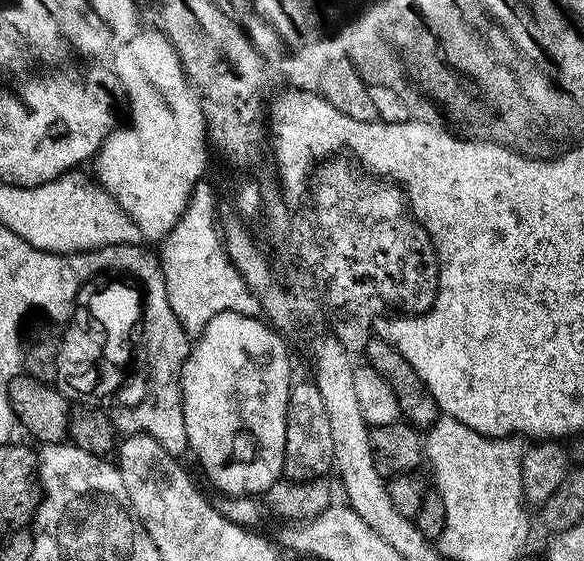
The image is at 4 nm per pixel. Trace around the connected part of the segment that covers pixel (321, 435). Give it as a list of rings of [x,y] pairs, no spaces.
[[[312,381],[295,382],[290,388],[287,405],[287,433],[284,440],[284,461],[282,474],[287,480],[306,483],[309,479],[325,476],[334,466],[334,450],[332,449],[332,429],[328,425],[328,409],[324,409],[324,397],[320,397],[320,389]]]

